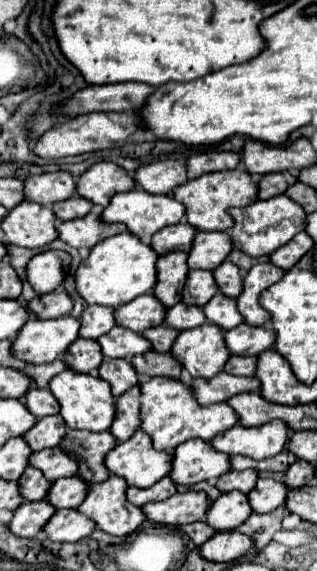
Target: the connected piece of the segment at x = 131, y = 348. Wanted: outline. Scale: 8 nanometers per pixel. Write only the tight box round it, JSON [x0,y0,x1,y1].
[97,328,151,360]

